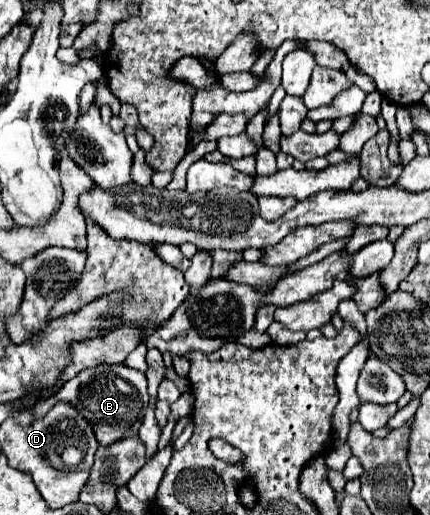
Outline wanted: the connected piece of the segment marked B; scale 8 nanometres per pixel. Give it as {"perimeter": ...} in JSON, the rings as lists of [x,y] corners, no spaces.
{"perimeter":[[[99,365],[89,371],[85,369],[83,373],[79,373],[71,381],[67,381],[59,389],[59,393],[55,393],[53,397],[43,399],[35,407],[25,407],[25,409],[35,411],[35,417],[43,417],[43,413],[47,413],[59,401],[67,401],[73,407],[77,407],[87,417],[89,423],[93,421],[97,441],[101,445],[111,445],[111,443],[131,437],[139,431],[145,409],[149,405],[147,379],[141,371],[129,369],[125,365]]]}

